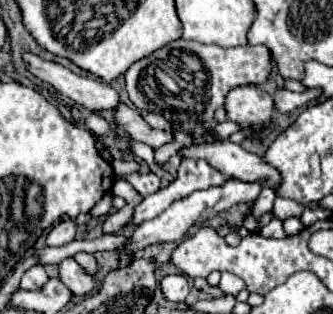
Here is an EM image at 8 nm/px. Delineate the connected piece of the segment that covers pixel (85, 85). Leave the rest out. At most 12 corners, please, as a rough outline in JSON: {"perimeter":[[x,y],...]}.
{"perimeter":[[23,53],[27,71],[89,111],[113,109],[119,95],[97,79]]}

